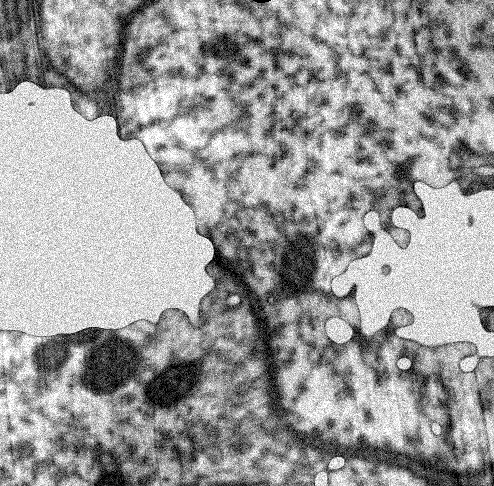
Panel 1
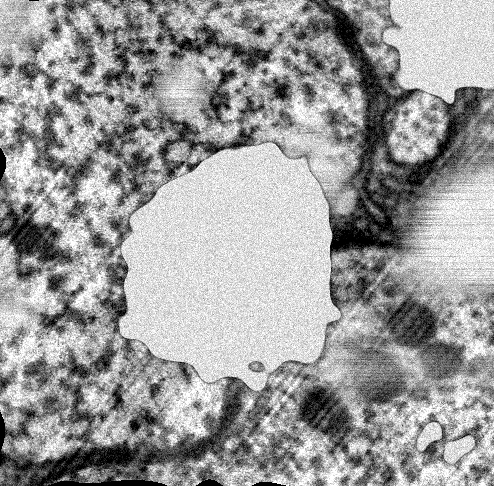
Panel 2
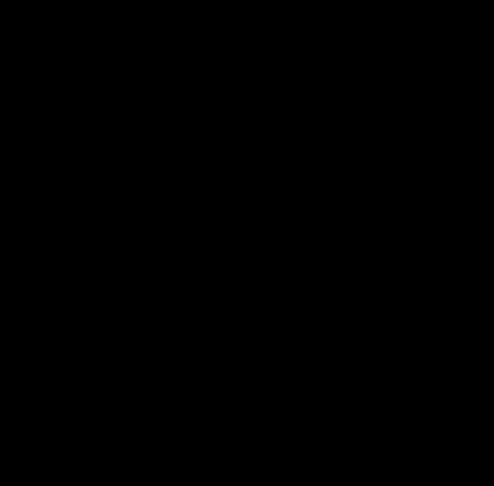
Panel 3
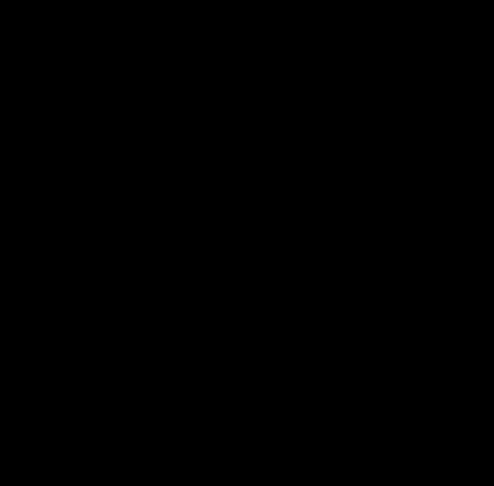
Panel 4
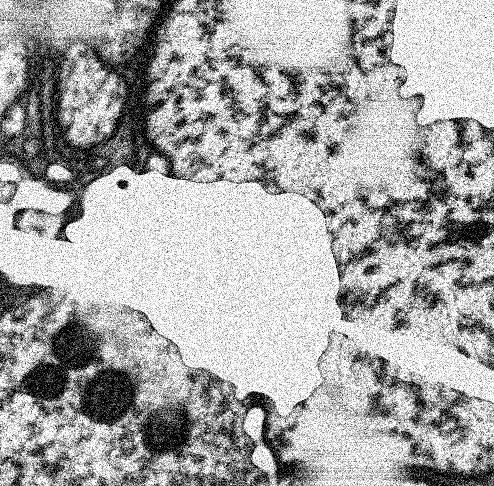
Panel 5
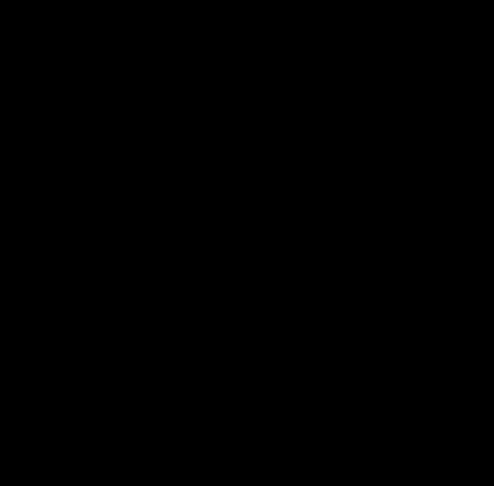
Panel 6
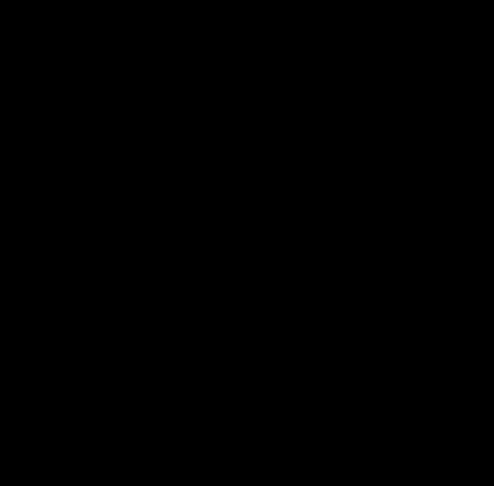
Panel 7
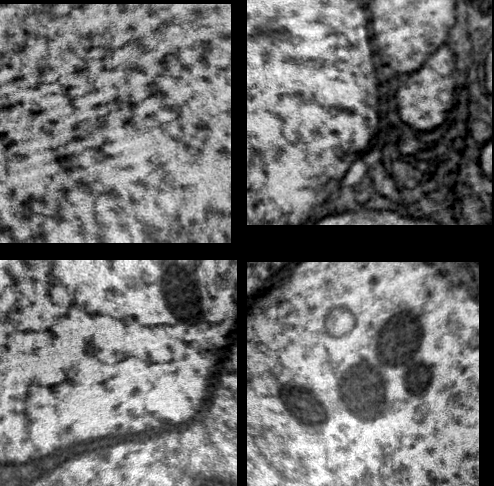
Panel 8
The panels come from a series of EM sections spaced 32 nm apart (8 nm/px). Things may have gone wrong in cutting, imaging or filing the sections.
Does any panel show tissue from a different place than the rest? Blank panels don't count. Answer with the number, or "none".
none

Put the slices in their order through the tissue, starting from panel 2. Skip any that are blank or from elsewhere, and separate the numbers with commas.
2, 5, 1, 8

